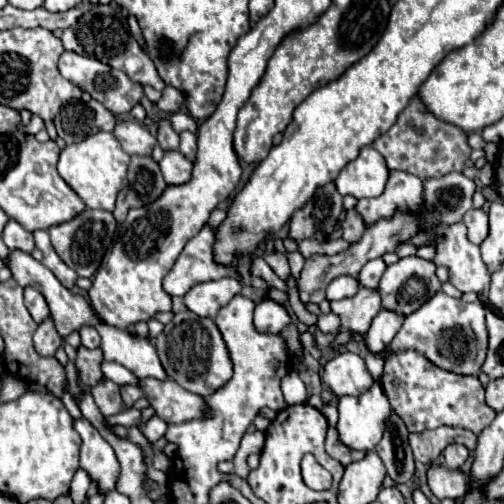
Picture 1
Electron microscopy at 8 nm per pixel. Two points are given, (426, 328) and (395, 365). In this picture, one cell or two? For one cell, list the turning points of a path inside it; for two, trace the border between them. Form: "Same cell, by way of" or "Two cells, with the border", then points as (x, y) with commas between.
Two cells, with the border (385, 359), (397, 353), (413, 350), (425, 356), (438, 368), (454, 372), (454, 374), (460, 374)

